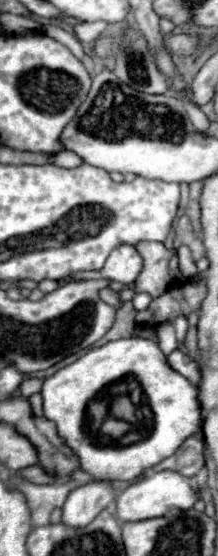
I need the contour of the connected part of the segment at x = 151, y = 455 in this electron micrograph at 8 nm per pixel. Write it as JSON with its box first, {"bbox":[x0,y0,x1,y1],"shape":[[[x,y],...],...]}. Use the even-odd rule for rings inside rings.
{"bbox":[40,336,200,480],"shape":[[[138,336],[114,340],[100,348],[92,348],[76,362],[60,368],[56,374],[46,378],[40,394],[44,418],[56,424],[58,436],[66,440],[68,448],[74,448],[82,470],[88,472],[94,480],[134,480],[164,458],[172,456],[188,436],[200,430],[198,388],[170,368],[156,342]],[[130,374],[134,374],[136,384],[136,390],[130,394],[130,400],[134,404],[134,424],[138,422],[142,426],[138,428],[138,434],[142,438],[124,446],[114,442],[110,444],[110,440],[92,438],[84,432],[88,402],[92,402],[96,394],[102,392],[106,386]]]}

